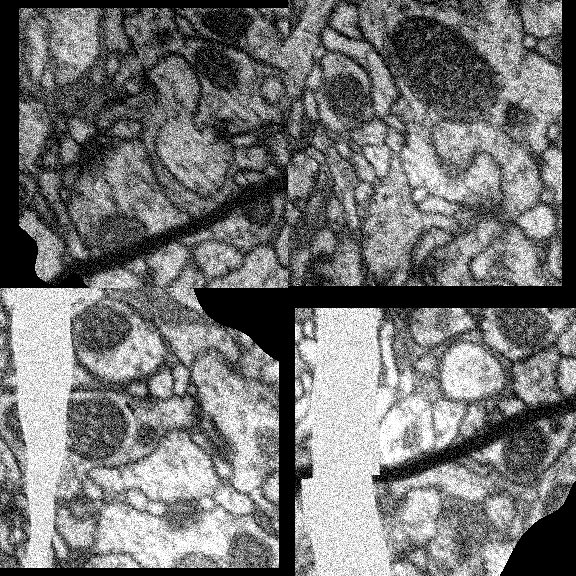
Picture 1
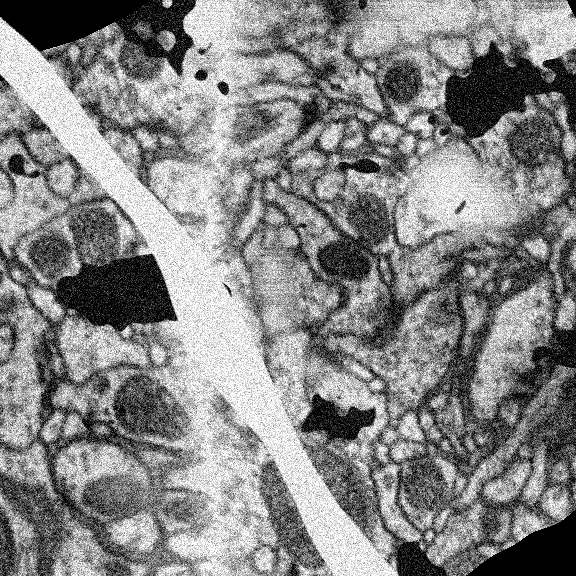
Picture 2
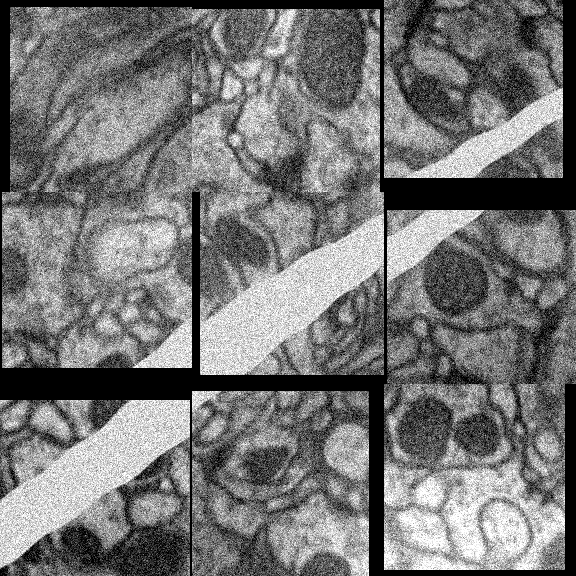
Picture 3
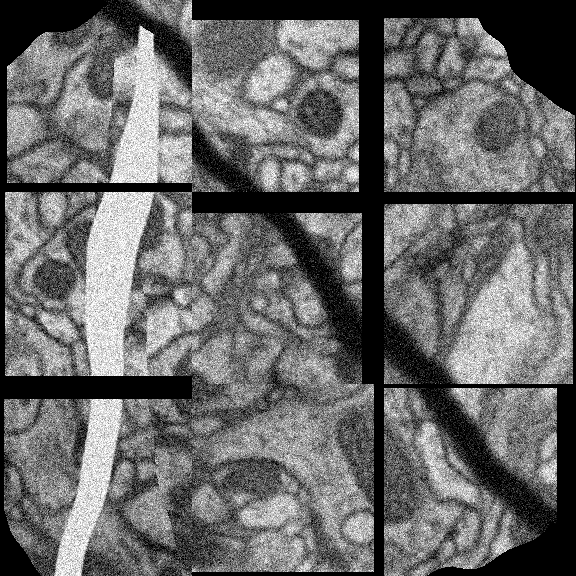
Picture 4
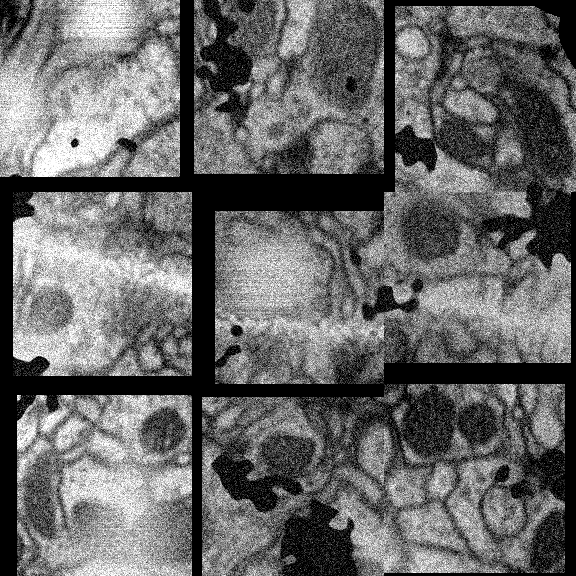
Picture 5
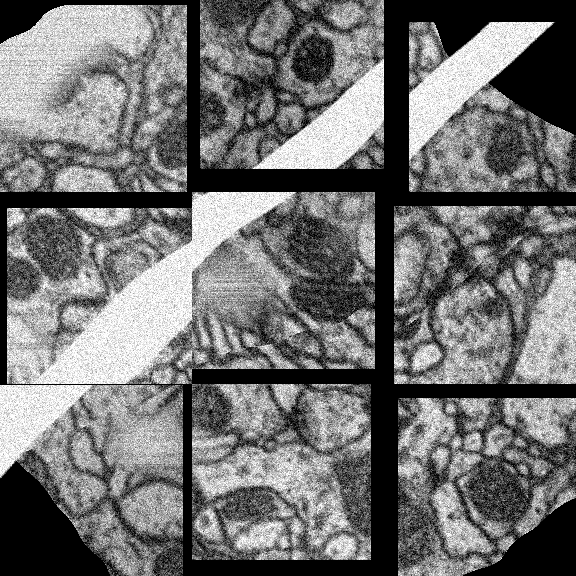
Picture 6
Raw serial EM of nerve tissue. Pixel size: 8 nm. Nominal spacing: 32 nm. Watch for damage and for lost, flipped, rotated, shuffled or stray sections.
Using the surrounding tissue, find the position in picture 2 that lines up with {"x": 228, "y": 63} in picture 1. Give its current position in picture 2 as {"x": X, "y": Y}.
{"x": 360, "y": 221}

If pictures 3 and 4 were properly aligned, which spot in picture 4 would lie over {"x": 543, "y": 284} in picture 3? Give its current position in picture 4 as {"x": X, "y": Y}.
{"x": 134, "y": 481}

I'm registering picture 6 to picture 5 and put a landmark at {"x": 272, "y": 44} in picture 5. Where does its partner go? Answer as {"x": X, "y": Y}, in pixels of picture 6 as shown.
{"x": 465, "y": 487}

